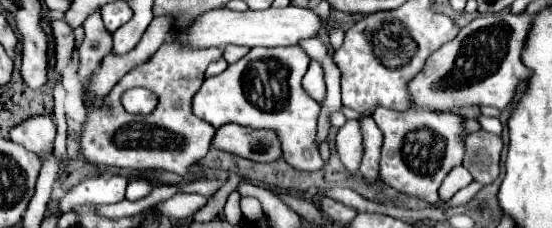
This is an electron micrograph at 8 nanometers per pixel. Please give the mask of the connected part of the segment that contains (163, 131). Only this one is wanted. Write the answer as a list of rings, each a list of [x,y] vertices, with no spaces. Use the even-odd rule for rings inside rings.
[[[163,43],[149,61],[131,69],[109,95],[107,105],[97,109],[97,121],[85,121],[79,141],[81,161],[109,165],[121,169],[165,169],[177,175],[187,175],[189,167],[201,161],[215,133],[213,125],[201,121],[191,107],[191,99],[203,83],[203,73],[209,63],[221,59],[221,49],[187,49],[175,43]],[[133,87],[149,89],[157,95],[157,107],[147,115],[127,113],[121,105],[121,93]]]

